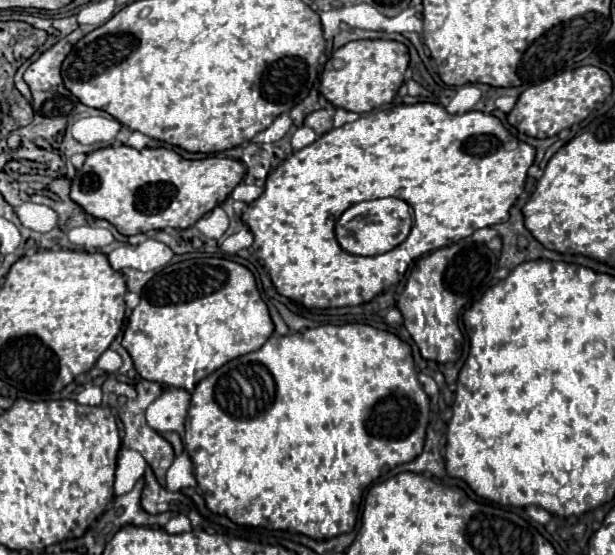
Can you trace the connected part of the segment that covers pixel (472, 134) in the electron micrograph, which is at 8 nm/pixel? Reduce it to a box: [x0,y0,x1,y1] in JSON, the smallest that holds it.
[242,102,536,308]

